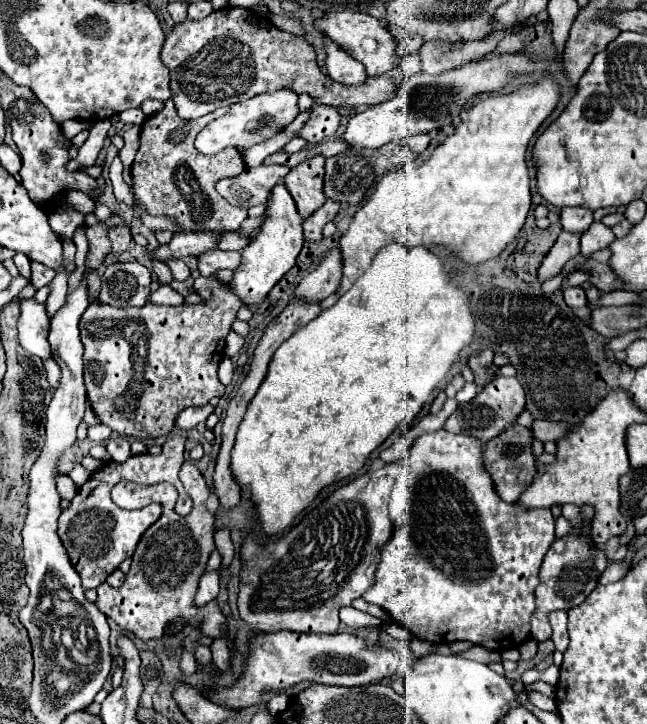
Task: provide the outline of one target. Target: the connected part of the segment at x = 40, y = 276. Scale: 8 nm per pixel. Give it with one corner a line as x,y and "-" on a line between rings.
32,262
32,276
30,276
30,280
32,280
32,284
36,290
40,290
40,288
46,286
46,284
50,284
54,276
56,276
56,274
54,274
50,268
44,268
44,264

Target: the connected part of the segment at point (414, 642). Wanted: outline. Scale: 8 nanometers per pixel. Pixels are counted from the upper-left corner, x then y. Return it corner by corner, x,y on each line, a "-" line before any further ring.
410,638
410,648
420,658
420,656
426,656
428,654
428,650
432,648
432,644
426,642
426,640
420,640
420,638

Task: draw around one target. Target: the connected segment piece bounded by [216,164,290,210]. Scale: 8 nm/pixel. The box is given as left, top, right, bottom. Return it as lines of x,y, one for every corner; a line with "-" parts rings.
256,166
246,168
236,178
222,178
216,182
216,190
228,204
240,208
252,208
258,204
266,204
270,190
278,180
282,180
290,172
288,166

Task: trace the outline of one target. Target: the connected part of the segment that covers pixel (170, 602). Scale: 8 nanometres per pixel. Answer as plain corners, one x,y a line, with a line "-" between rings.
186,462
180,470
180,480
184,484
184,490
190,494
190,498
194,498
194,508
188,516
180,516
180,514
162,514
160,520
156,524
152,524
140,538
138,548
132,556
132,566
130,572
126,574
126,582
120,588
112,588
108,582
98,586
98,598
96,598
96,606
108,616
112,618
124,632
132,632
134,636
148,640
148,638
172,638
174,636
174,626
176,622
184,622
188,626
200,628
202,636
212,636
218,638
220,630
226,622
226,616
220,612
218,600
212,600
204,606
196,606
194,604
194,596
198,590
198,582
200,578
206,574
206,562
210,552
216,548
214,546
214,516
208,512
206,500
210,496
210,490
204,482
204,476
200,474
200,470
194,466
194,462

